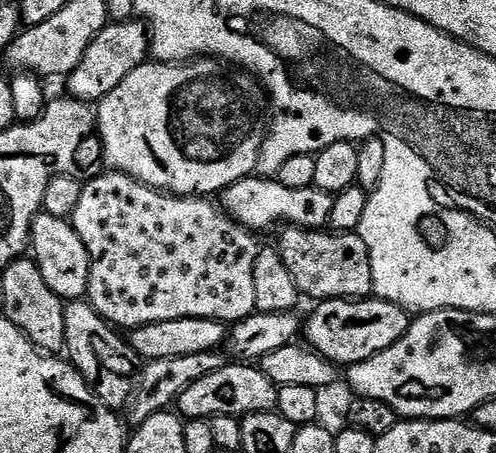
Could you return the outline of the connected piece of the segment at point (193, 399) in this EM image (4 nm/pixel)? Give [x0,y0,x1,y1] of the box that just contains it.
[175,361,278,420]

